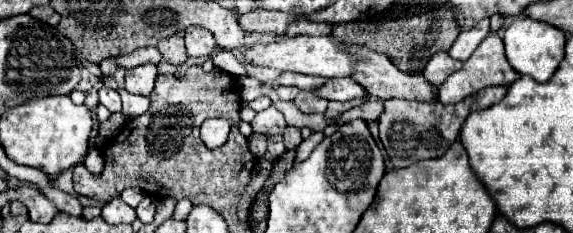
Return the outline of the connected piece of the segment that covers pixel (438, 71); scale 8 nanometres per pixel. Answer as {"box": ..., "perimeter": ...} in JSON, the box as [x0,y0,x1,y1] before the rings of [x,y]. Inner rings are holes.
{"box":[423,52,461,86],"perimeter":[[[437,52],[425,66],[423,70],[423,76],[433,84],[433,86],[441,86],[449,74],[453,74],[453,68],[455,72],[461,70],[461,62],[455,60],[455,66],[453,66],[453,58],[447,54],[447,52]]]}

